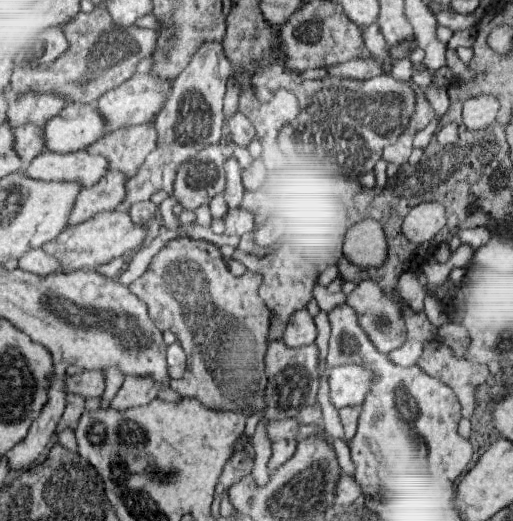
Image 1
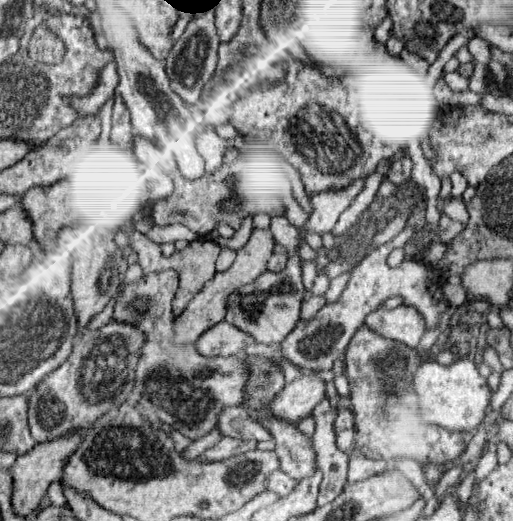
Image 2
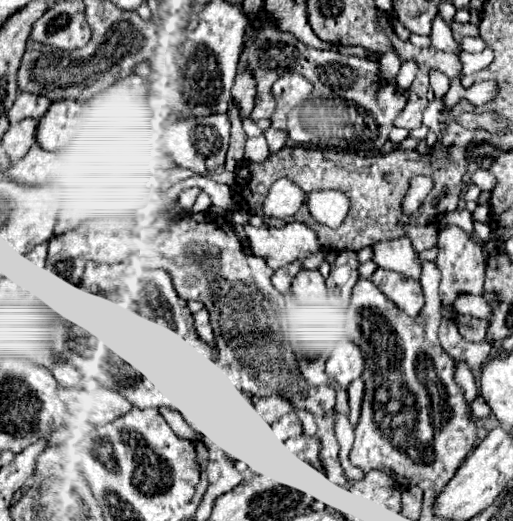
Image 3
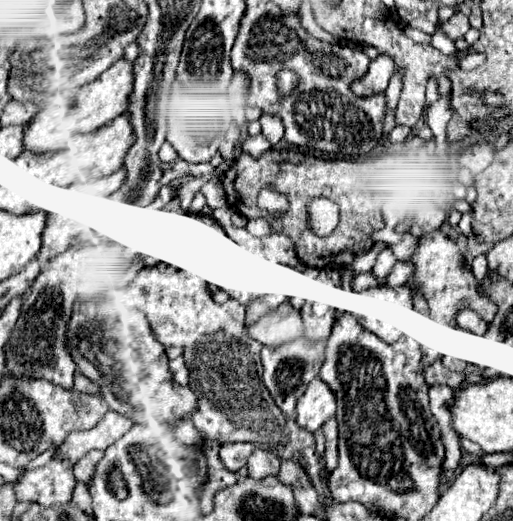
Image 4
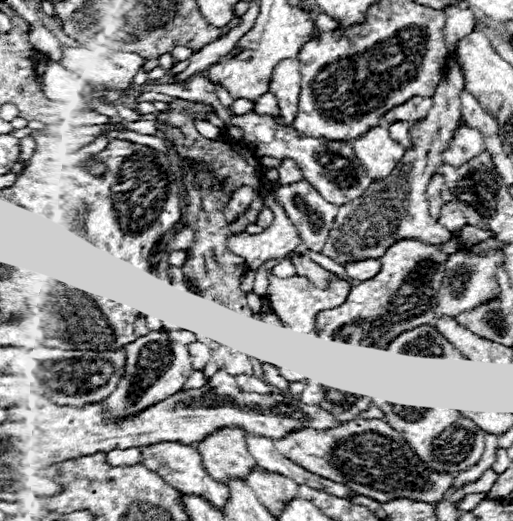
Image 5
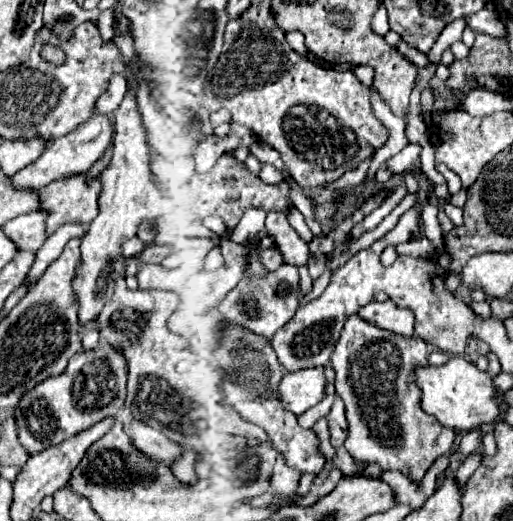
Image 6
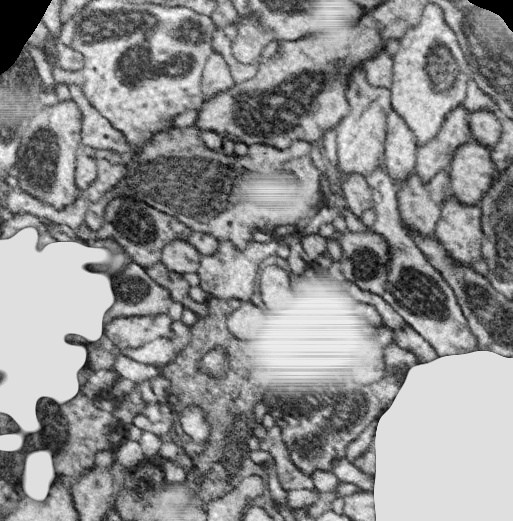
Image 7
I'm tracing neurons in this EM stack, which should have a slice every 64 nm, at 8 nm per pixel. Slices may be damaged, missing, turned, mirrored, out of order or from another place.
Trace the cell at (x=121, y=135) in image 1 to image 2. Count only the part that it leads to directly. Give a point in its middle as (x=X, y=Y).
(x=51, y=207)

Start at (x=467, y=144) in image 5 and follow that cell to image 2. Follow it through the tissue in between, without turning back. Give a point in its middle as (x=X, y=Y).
(x=281, y=483)

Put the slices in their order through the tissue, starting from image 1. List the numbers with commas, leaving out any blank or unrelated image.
1, 7, 3, 4, 5, 6, 2

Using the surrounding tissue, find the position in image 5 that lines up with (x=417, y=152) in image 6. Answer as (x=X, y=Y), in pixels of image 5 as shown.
(x=123, y=108)

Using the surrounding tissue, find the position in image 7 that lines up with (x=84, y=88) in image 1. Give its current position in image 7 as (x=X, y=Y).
(x=496, y=213)

